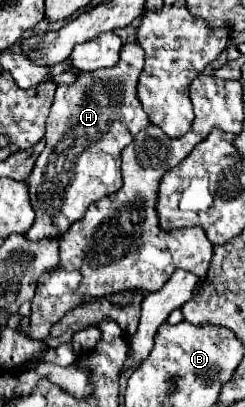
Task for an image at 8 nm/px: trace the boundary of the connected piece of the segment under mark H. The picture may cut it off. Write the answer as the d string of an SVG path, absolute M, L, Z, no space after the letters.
M128 43L122 47L118 65L98 69L98 73L80 73L74 85L58 85L46 119L46 147L28 177L30 205L36 213L34 225L26 231L28 241L38 243L66 233L74 221L84 217L90 203L122 187L120 151L138 131L152 125L136 97L142 65L142 47Z

